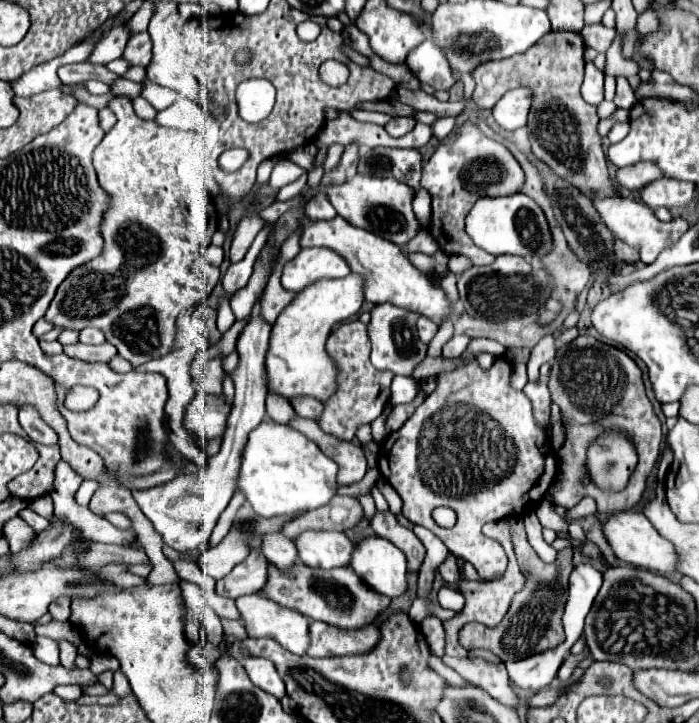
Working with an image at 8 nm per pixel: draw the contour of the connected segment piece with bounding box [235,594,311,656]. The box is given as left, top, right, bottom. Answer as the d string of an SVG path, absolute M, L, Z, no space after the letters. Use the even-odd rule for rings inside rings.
M251 594L251 596L241 596L235 600L237 602L237 610L245 622L247 634L249 638L271 638L275 642L279 642L285 650L297 654L297 656L305 656L309 650L309 620L307 616L289 610L285 606L279 606L277 602L259 596L259 594Z

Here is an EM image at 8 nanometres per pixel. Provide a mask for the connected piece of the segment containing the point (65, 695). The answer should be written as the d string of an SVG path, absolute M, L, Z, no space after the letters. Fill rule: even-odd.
M59 686L59 688L55 688L55 694L63 700L77 700L83 692L79 686Z

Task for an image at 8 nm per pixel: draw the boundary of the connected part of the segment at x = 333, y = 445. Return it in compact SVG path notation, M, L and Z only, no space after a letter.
M295 416L289 420L289 426L297 432L303 432L309 440L313 440L325 456L335 460L339 464L339 484L357 484L363 480L367 472L367 460L363 456L363 450L357 442L345 442L335 436L327 436L313 420Z

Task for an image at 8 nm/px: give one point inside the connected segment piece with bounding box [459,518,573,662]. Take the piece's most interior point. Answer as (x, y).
(533, 624)

